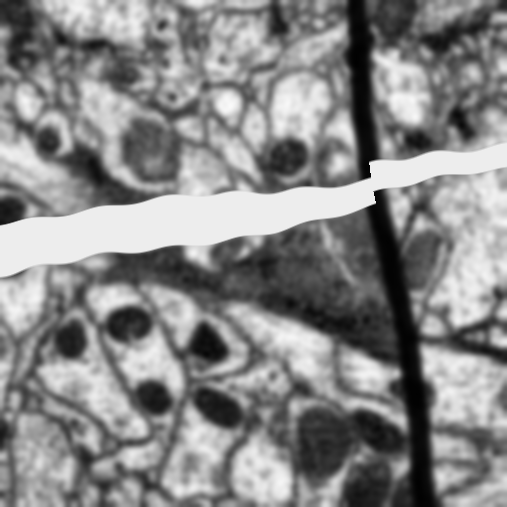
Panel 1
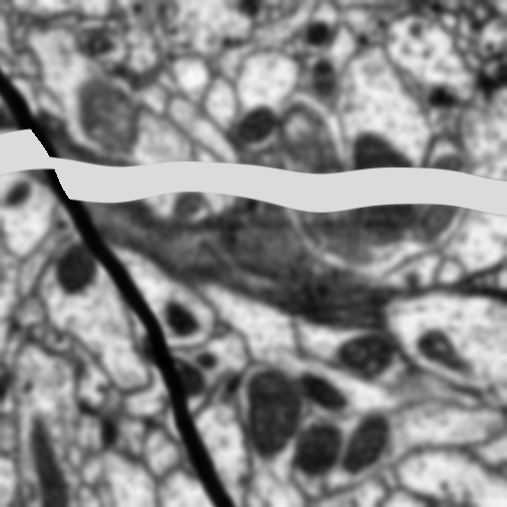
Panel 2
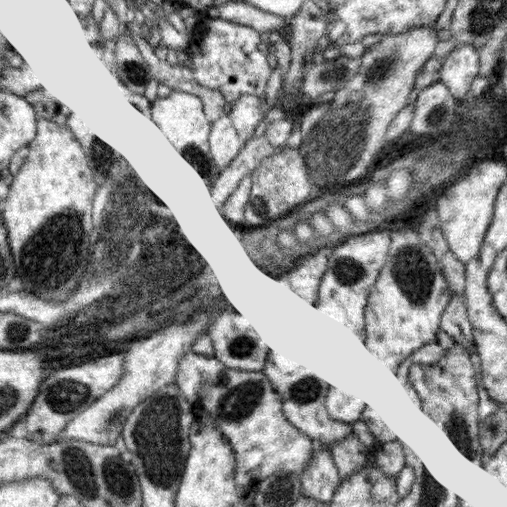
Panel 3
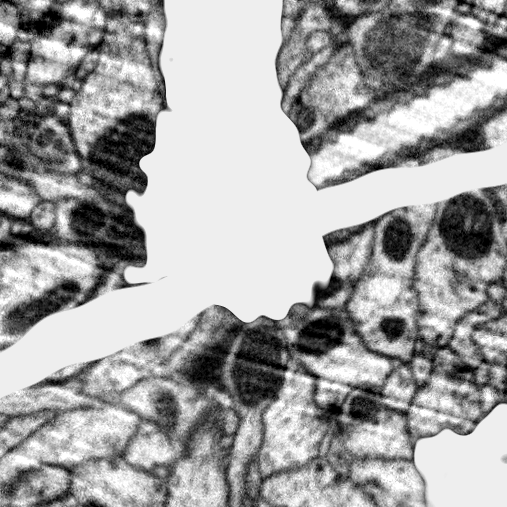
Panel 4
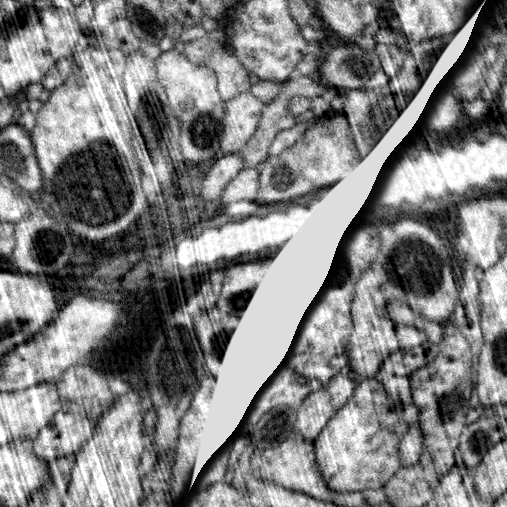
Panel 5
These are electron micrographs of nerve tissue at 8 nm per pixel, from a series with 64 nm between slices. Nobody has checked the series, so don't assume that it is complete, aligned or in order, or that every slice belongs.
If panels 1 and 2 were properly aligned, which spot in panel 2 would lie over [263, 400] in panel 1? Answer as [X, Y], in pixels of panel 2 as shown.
[220, 369]

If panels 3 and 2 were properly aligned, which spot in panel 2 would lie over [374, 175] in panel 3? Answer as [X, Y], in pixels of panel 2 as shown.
[66, 145]

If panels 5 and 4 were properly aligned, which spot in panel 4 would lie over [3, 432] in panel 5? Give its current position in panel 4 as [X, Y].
[87, 444]

